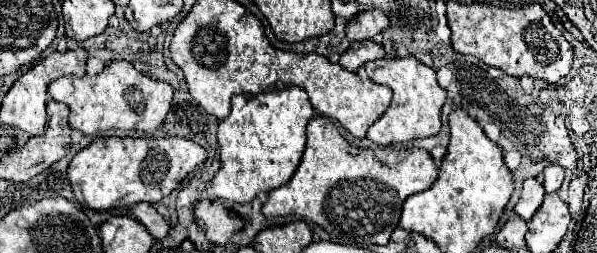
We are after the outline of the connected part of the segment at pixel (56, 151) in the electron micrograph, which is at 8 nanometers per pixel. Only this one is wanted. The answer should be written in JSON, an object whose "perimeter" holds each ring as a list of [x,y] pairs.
{"perimeter":[[[48,101],[48,123],[40,137],[30,137],[20,149],[20,183],[34,179],[52,163],[60,161],[70,151],[68,107],[58,101]]]}

